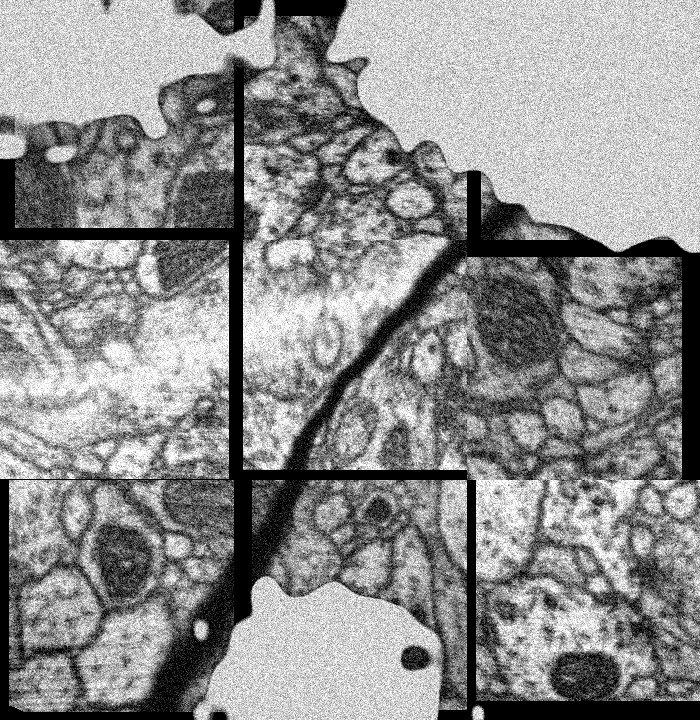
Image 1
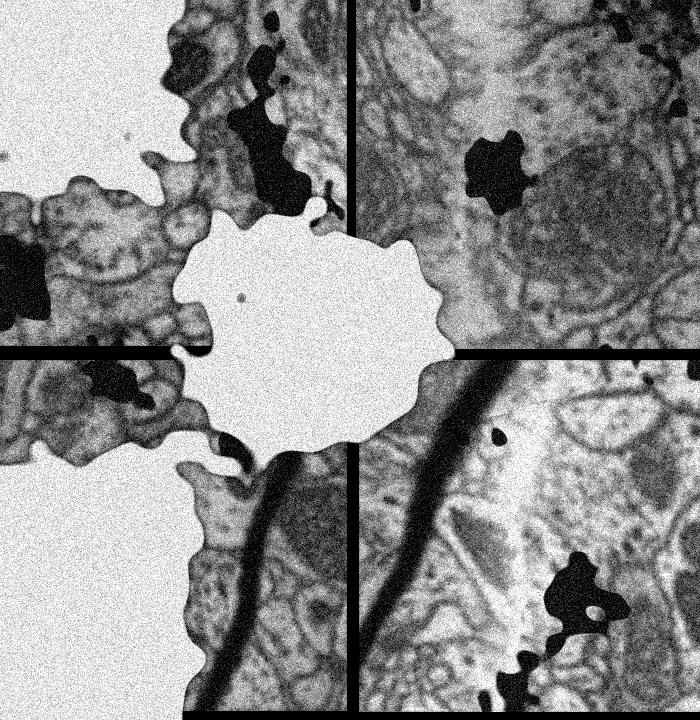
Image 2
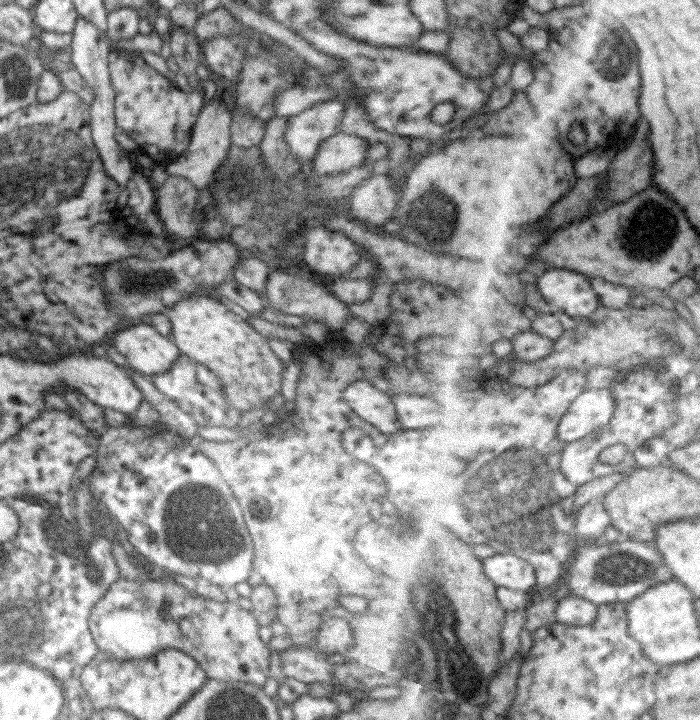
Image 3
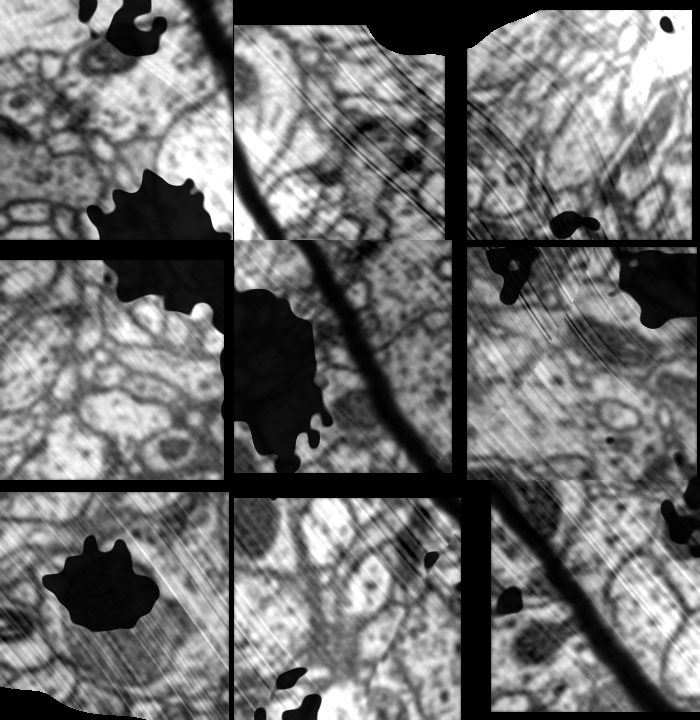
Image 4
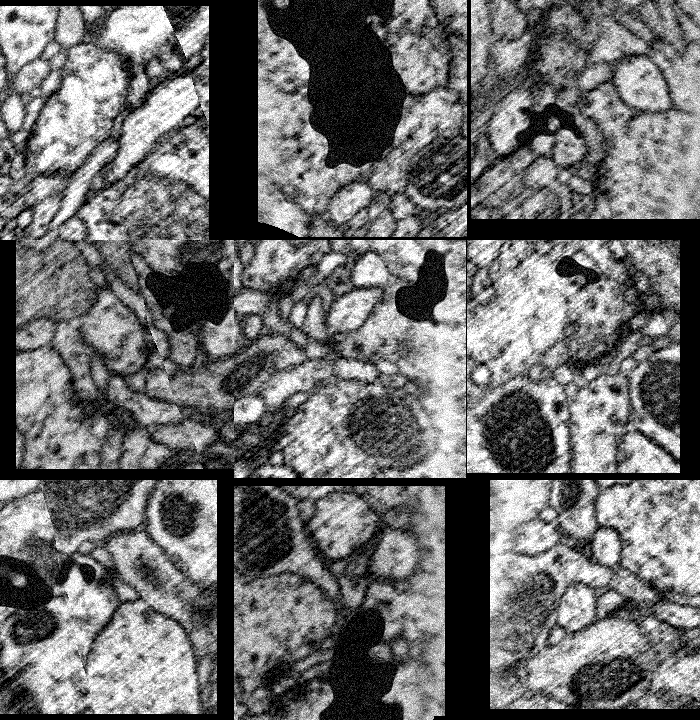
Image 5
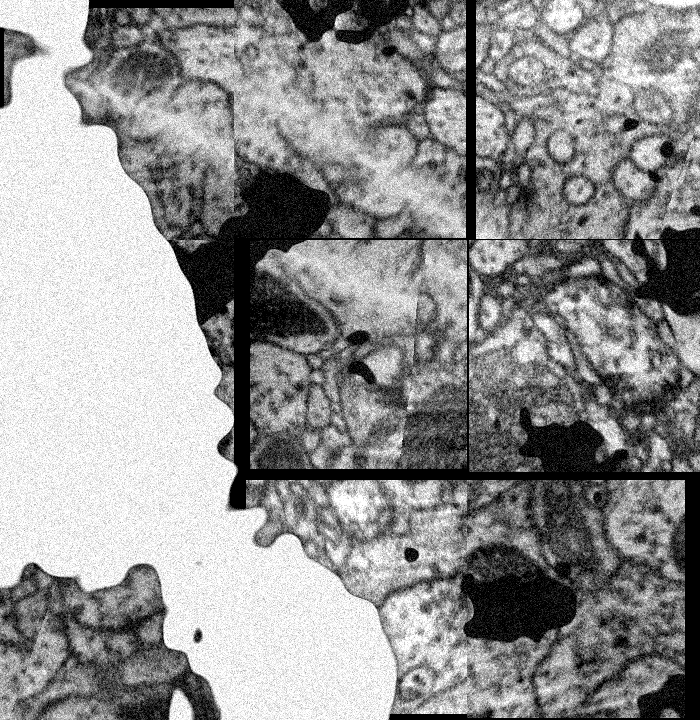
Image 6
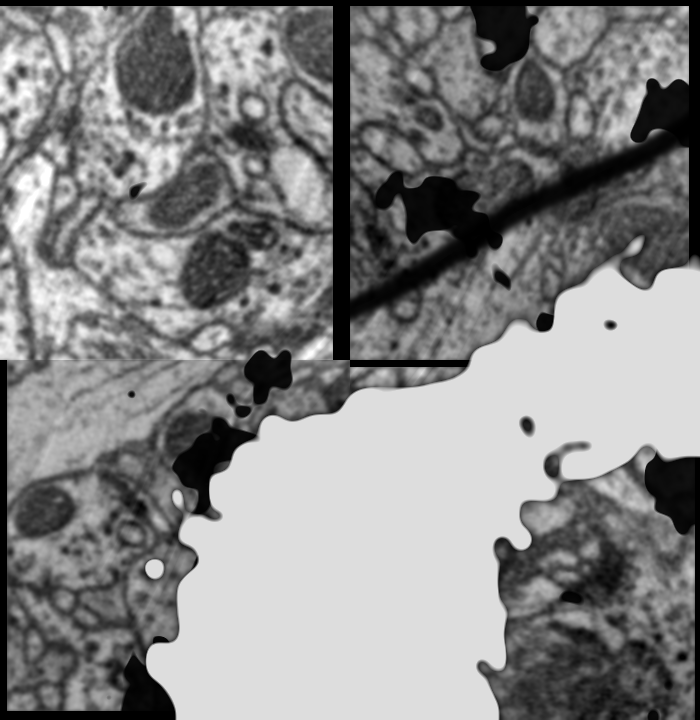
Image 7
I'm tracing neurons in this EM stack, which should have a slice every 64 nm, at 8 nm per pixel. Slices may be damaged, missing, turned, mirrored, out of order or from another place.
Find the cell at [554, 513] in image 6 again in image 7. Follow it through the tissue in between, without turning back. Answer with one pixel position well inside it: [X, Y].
[205, 188]

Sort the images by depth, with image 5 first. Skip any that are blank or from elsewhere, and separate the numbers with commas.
5, 4, 3, 7, 1, 6, 2

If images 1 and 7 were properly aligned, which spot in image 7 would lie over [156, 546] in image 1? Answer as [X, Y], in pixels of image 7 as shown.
[518, 128]

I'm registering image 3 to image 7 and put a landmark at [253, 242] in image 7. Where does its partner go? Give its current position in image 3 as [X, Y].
[89, 567]

